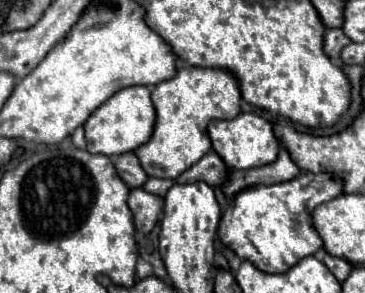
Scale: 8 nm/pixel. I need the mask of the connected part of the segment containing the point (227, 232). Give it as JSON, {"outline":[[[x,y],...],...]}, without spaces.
{"outline":[[[309,172],[297,174],[287,182],[245,188],[225,210],[219,222],[219,240],[241,260],[253,262],[263,272],[281,274],[295,266],[301,258],[323,248],[321,236],[317,234],[311,220],[311,210],[321,202],[337,198],[339,194],[343,194],[343,182],[339,178],[331,174],[313,176]]]}

